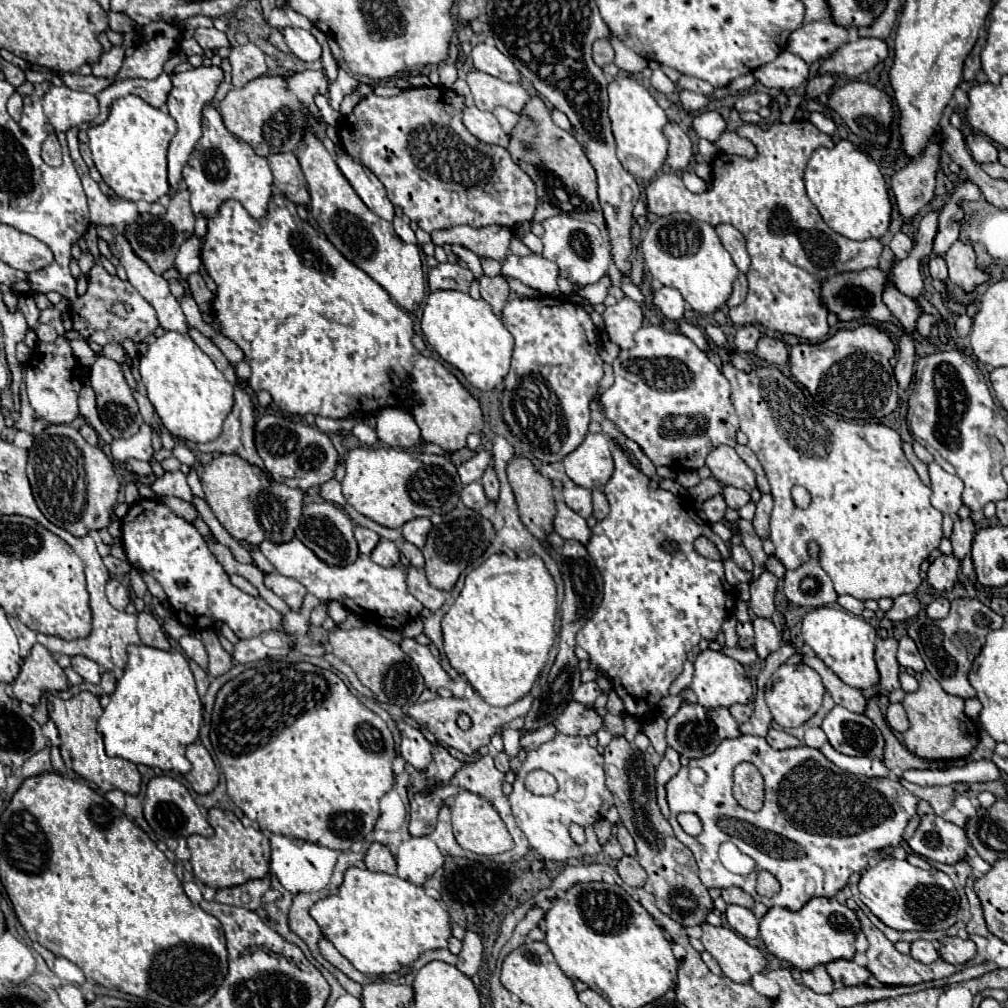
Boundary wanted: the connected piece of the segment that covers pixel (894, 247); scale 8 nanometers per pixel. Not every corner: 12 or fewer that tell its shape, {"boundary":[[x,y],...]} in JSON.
{"boundary":[[907,233],[893,235],[889,247],[897,259],[905,259],[913,249]]}

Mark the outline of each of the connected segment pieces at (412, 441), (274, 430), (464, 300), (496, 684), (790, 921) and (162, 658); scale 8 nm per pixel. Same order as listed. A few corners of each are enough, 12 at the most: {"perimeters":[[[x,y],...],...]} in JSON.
{"perimeters":[[[385,407],[377,417],[377,435],[395,449],[421,441],[413,415]],[[259,415],[255,447],[277,483],[309,489],[335,475],[329,435]],[[433,291],[425,341],[473,387],[509,373],[513,337],[483,299]],[[495,553],[441,627],[489,703],[523,699],[555,641],[539,555]],[[815,897],[771,907],[759,923],[769,953],[801,971],[853,959],[855,911]],[[129,645],[97,731],[109,757],[187,773],[189,661]]]}

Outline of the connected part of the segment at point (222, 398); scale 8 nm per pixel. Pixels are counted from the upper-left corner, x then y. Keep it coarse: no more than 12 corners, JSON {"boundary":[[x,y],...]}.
{"boundary":[[167,331],[139,361],[173,437],[219,437],[233,385],[189,335]]}

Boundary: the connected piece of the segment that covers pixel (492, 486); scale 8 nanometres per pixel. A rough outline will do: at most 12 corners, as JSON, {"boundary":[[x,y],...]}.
{"boundary":[[493,469],[481,477],[481,485],[489,501],[497,499],[499,481]]}

